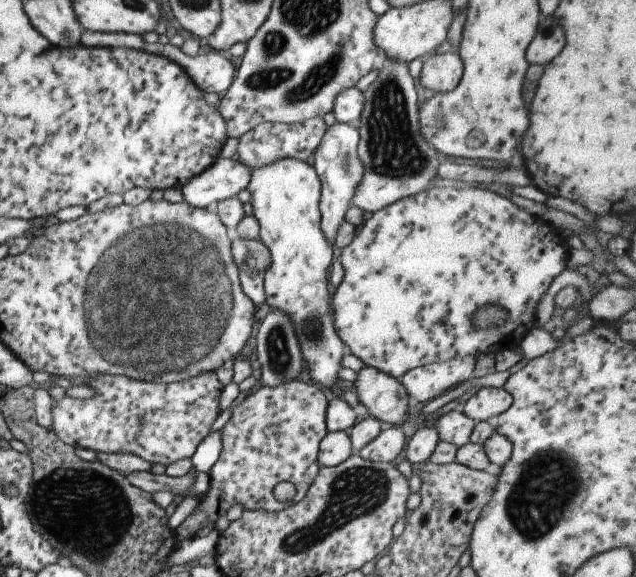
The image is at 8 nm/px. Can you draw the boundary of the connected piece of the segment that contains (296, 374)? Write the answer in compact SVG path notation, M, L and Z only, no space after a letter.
M272 307L272 310L266 315L260 329L258 329L258 335L256 335L253 359L261 368L259 385L264 387L278 387L286 381L296 381L305 371L306 363L302 359L302 347L298 343L298 335L294 331L294 325L286 313Z

